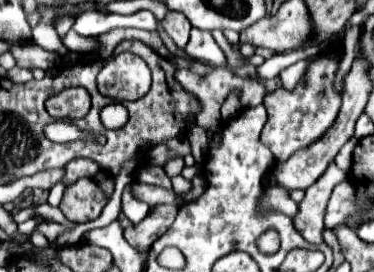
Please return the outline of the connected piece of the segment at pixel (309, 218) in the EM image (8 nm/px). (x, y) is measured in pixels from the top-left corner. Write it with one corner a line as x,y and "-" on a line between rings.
332,164
320,180
316,180
308,190
304,200
298,204
300,212
294,218
294,228
304,236
306,242
310,244
322,244
322,232
324,232
324,214
326,214
326,204
330,200
332,188
346,180
346,174

